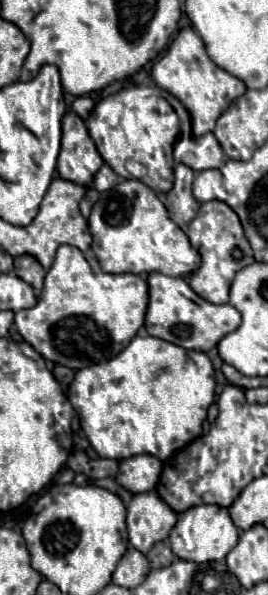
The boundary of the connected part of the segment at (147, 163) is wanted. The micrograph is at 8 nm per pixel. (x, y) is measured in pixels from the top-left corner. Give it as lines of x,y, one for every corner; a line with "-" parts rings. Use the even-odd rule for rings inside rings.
132,85
134,87
121,89
119,93
101,99
87,119
87,129
103,161
113,167
117,175
140,180
157,193
167,193
173,187
173,145
180,133
179,119
167,100
159,98
159,89
155,85

